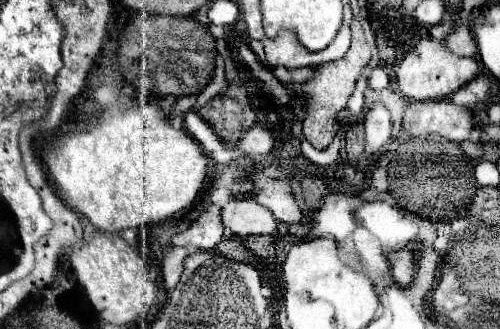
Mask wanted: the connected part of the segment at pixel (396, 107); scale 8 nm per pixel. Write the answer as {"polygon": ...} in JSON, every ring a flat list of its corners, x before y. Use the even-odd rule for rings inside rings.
{"polygon":[[367,89,365,91,365,107,373,106,376,102,383,102,387,107,391,113,394,124,393,131,395,131,395,135,398,135,398,132,402,130,402,121,406,108,406,102,404,102,404,98,402,98,399,93,389,89]]}

